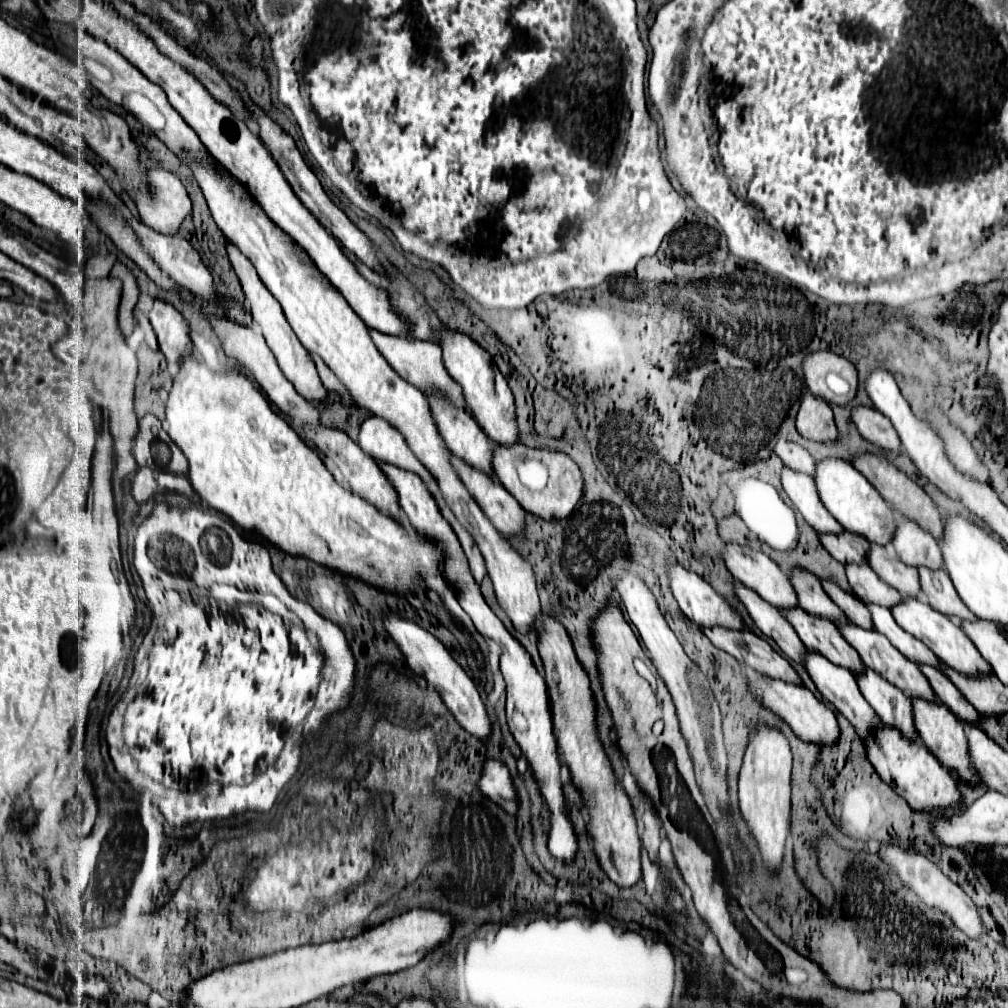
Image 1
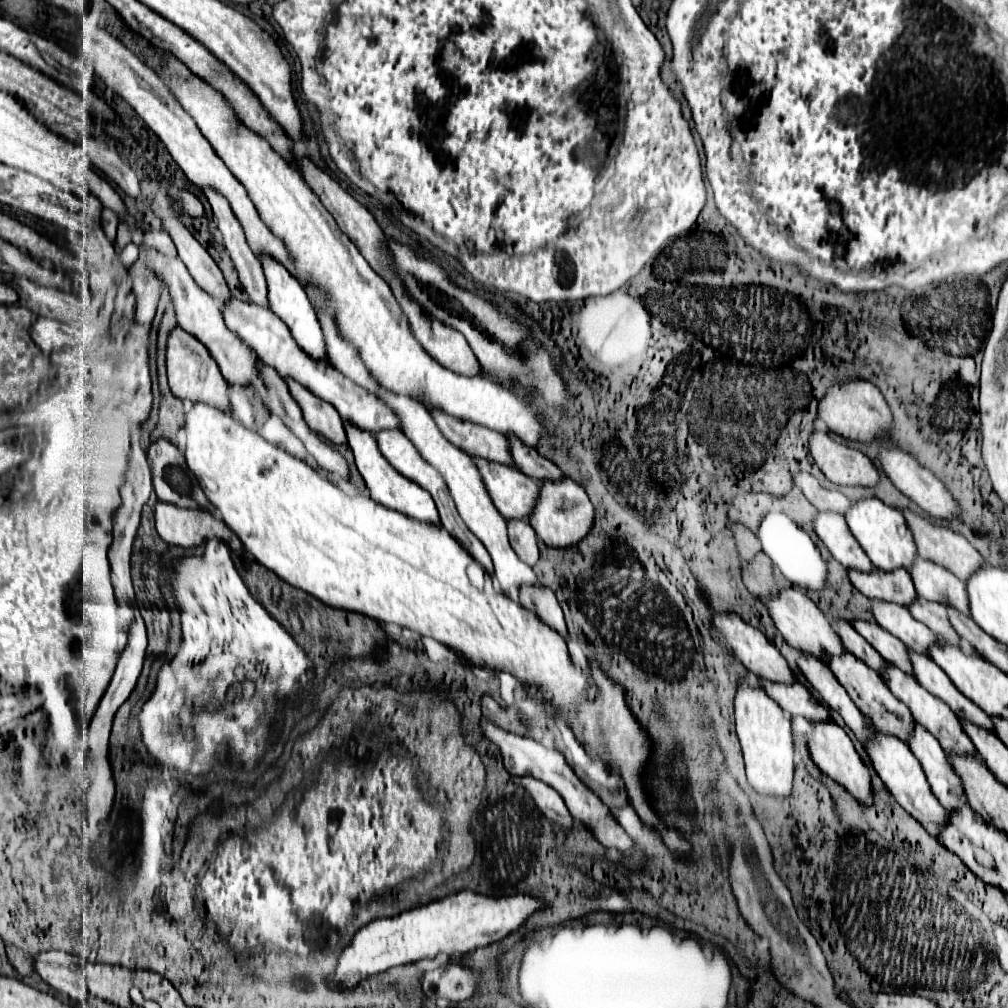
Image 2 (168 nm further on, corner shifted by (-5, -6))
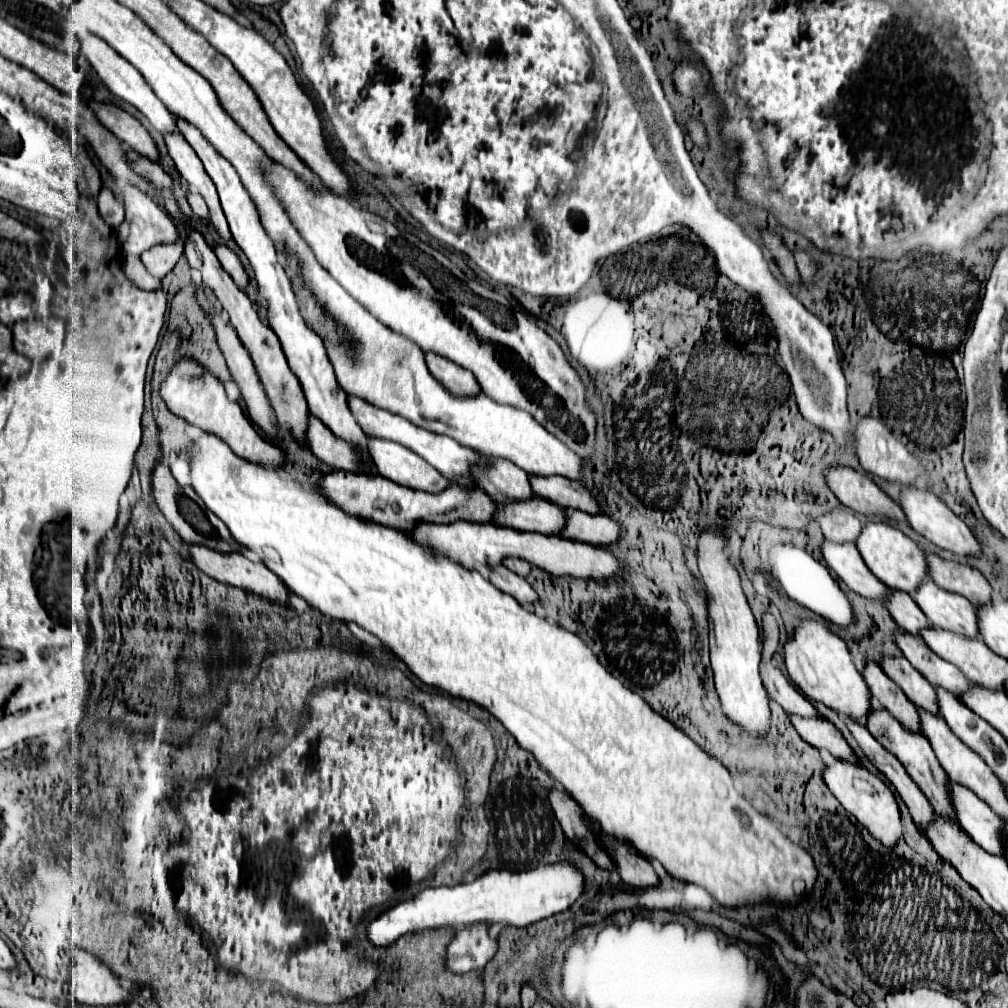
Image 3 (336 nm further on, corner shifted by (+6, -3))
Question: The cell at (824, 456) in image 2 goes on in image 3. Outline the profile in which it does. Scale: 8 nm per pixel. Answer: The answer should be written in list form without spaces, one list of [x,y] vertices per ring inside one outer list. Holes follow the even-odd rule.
[[[829,466],[823,474],[831,492],[847,508],[863,512],[867,516],[883,514],[889,518],[905,520],[903,510],[897,506],[897,502],[893,502],[867,474],[857,472],[849,466]]]

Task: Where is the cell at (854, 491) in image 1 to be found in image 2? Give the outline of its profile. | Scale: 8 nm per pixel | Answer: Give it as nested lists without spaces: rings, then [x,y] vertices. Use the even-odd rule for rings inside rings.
[[[876,497],[862,499],[860,503],[854,503],[852,509],[846,513],[846,523],[876,569],[896,571],[896,569],[908,569],[910,565],[914,565],[914,559],[918,557],[916,543],[912,539],[912,531],[906,525],[906,519],[900,511],[888,507],[886,503],[882,503]]]

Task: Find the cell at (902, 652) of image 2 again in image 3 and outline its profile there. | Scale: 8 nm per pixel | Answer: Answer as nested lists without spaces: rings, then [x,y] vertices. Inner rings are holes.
[[[883,656],[881,668],[891,680],[895,680],[895,684],[905,692],[905,696],[915,706],[921,706],[927,712],[939,714],[939,710],[935,708],[935,692],[931,684],[907,660],[903,660],[903,656],[901,658]]]

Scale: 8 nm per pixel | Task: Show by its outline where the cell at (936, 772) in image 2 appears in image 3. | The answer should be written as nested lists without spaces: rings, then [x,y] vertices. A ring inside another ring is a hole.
[[[949,780],[947,792],[953,798],[951,802],[959,824],[983,850],[1003,856],[1003,840],[999,840],[999,816],[963,784]]]

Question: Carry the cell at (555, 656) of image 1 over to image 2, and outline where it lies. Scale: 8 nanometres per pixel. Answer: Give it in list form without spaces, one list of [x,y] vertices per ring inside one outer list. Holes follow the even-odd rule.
[[[542,585],[522,587],[522,591],[520,591],[520,605],[524,609],[536,613],[546,625],[556,629],[560,635],[568,635],[562,609],[560,609],[556,597],[552,595],[552,591],[548,587],[542,587]]]

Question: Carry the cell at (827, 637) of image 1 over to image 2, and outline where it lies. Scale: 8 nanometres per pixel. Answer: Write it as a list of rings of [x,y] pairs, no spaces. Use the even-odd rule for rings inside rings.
[[[844,653],[840,657],[834,657],[830,659],[830,669],[832,673],[836,675],[836,679],[840,681],[840,685],[846,689],[846,693],[850,695],[850,699],[854,701],[854,705],[868,717],[872,719],[872,725],[884,733],[884,735],[892,735],[892,737],[898,737],[900,741],[908,743],[910,739],[910,733],[914,729],[914,719],[912,719],[912,713],[908,711],[908,707],[898,701],[892,691],[886,687],[886,683],[882,681],[882,677],[876,673],[876,671],[870,671],[870,667],[866,667],[860,659],[856,659],[854,655],[850,653]]]

